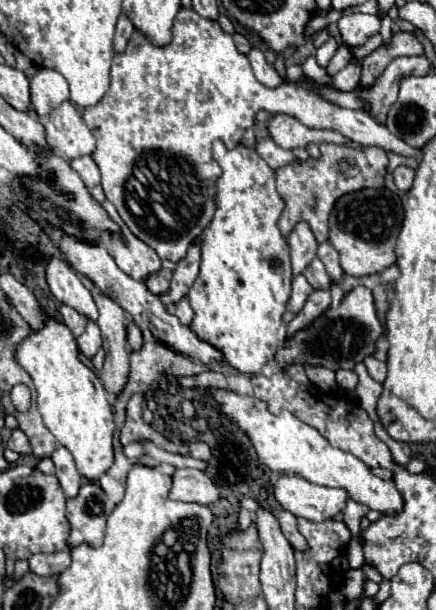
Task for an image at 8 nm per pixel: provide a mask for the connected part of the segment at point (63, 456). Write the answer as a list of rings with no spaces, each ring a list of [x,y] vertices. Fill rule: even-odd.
[[[59,447],[59,449],[51,455],[51,459],[53,459],[55,467],[57,467],[55,475],[57,475],[57,479],[59,479],[61,487],[63,487],[63,493],[65,493],[69,499],[77,497],[83,477],[79,475],[79,471],[77,471],[77,467],[75,467],[73,455],[69,455],[69,451],[67,451],[65,447]]]

